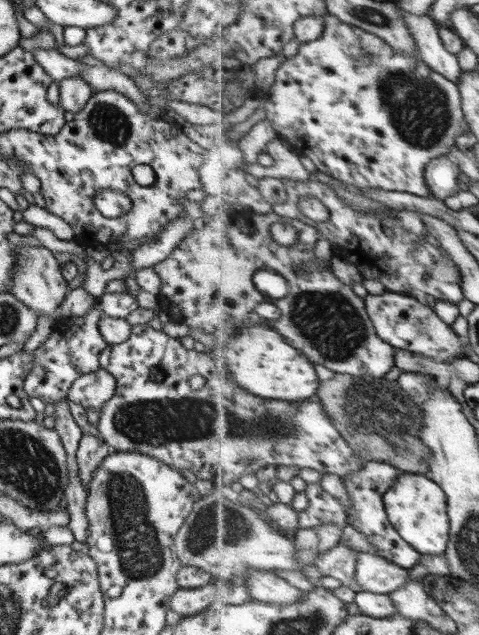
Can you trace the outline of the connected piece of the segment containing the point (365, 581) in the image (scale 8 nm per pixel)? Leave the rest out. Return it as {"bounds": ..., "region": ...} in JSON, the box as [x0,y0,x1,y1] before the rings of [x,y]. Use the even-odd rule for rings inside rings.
{"bounds":[357,553,411,594],"region":[[[362,553],[359,558],[357,582],[367,592],[390,594],[411,579],[411,569],[407,569],[385,557]]]}

